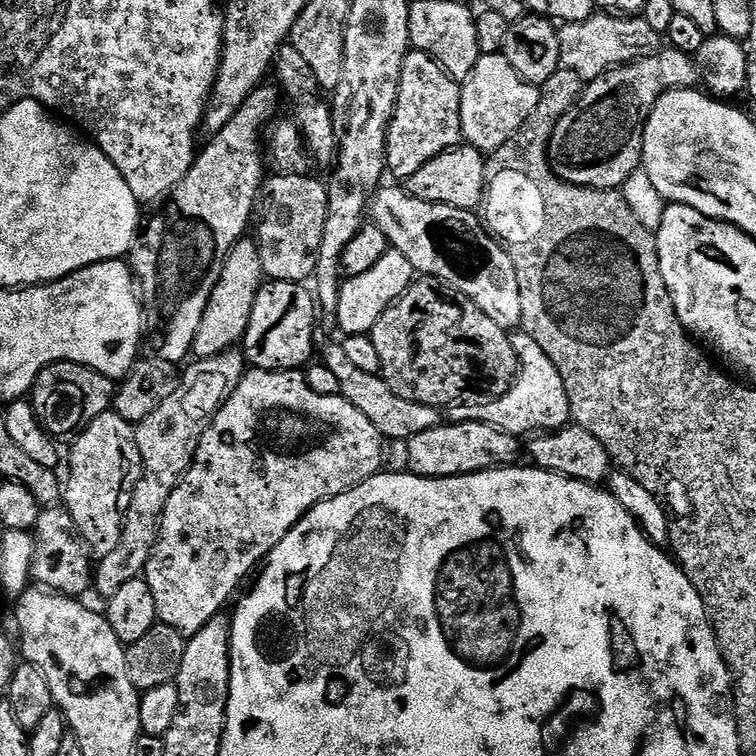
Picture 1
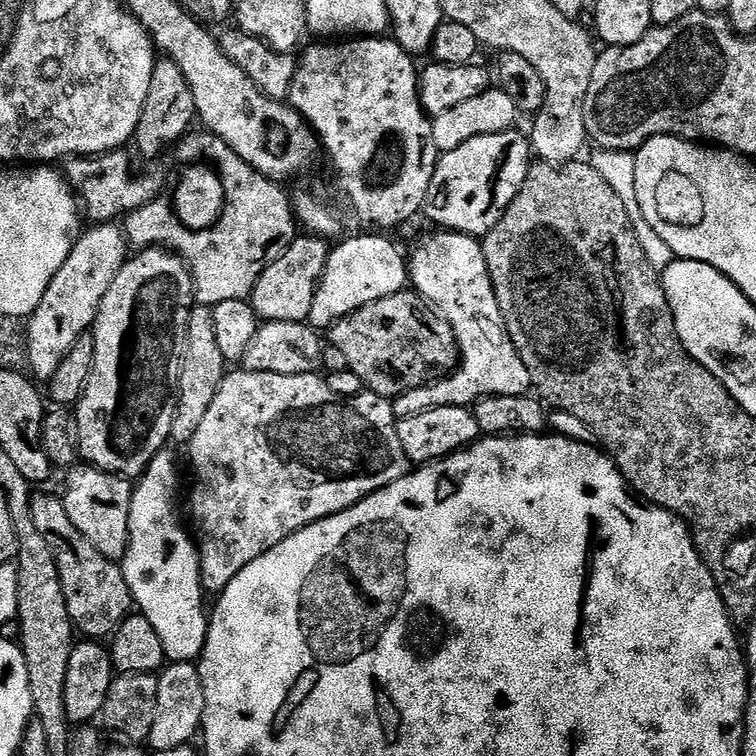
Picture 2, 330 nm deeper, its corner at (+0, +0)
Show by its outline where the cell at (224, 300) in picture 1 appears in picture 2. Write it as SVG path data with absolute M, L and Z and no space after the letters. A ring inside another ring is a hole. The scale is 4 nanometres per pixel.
M193 307L188 319L186 355L180 361L180 377L176 387L176 409L170 437L173 445L176 443L180 446L187 446L194 438L198 425L205 420L210 410L210 402L214 402L214 394L218 394L218 386L222 386L225 375L226 361L222 350L218 350L218 337L214 334L212 308Z

